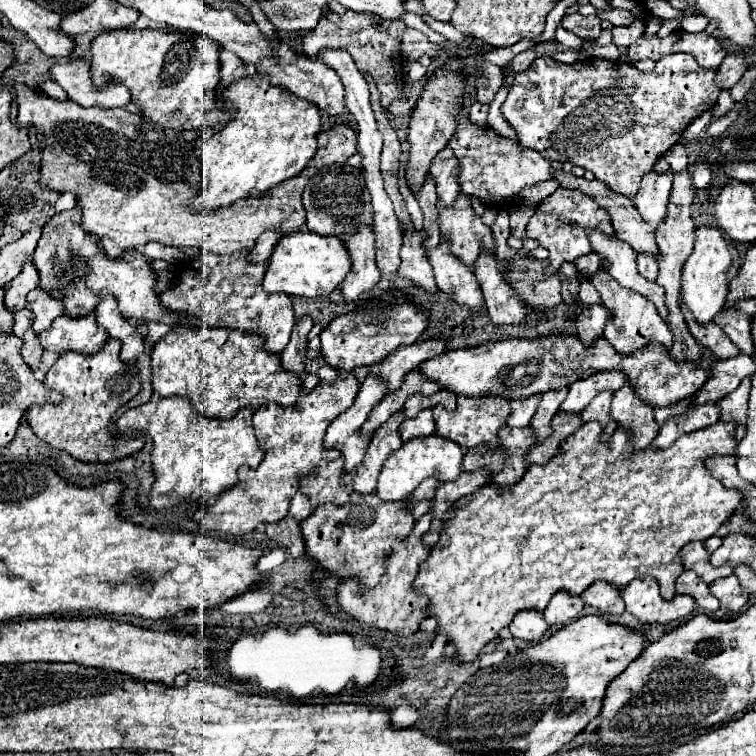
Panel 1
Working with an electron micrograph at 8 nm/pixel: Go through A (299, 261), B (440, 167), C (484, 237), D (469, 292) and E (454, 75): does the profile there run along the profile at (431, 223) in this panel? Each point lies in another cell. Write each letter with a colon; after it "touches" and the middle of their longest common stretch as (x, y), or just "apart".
A: apart
B: touches (435, 185)
C: touches (439, 220)
D: touches (436, 245)
E: touches (421, 184)

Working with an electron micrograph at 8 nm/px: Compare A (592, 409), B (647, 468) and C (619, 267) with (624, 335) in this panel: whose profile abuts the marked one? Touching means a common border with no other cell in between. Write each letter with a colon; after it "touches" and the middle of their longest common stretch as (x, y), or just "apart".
A: apart
B: apart
C: touches (634, 291)

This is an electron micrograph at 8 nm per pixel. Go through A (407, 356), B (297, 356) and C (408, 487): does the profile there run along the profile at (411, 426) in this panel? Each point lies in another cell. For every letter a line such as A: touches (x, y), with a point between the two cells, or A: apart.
A: apart
B: apart
C: touches (419, 436)

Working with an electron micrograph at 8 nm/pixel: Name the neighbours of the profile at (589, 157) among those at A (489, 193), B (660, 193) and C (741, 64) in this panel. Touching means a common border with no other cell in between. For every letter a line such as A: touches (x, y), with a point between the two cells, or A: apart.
A: touches (535, 151)
B: touches (640, 182)
C: touches (716, 81)

